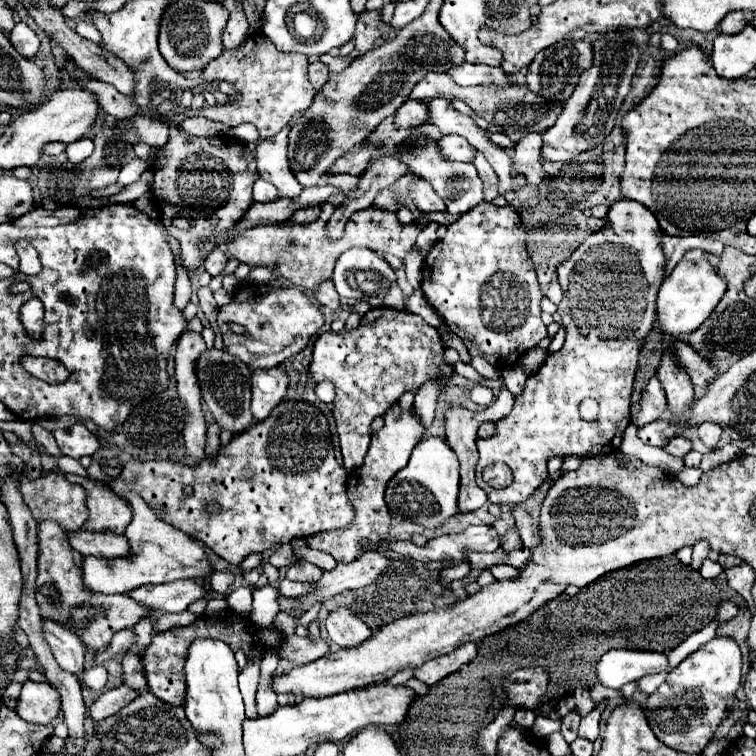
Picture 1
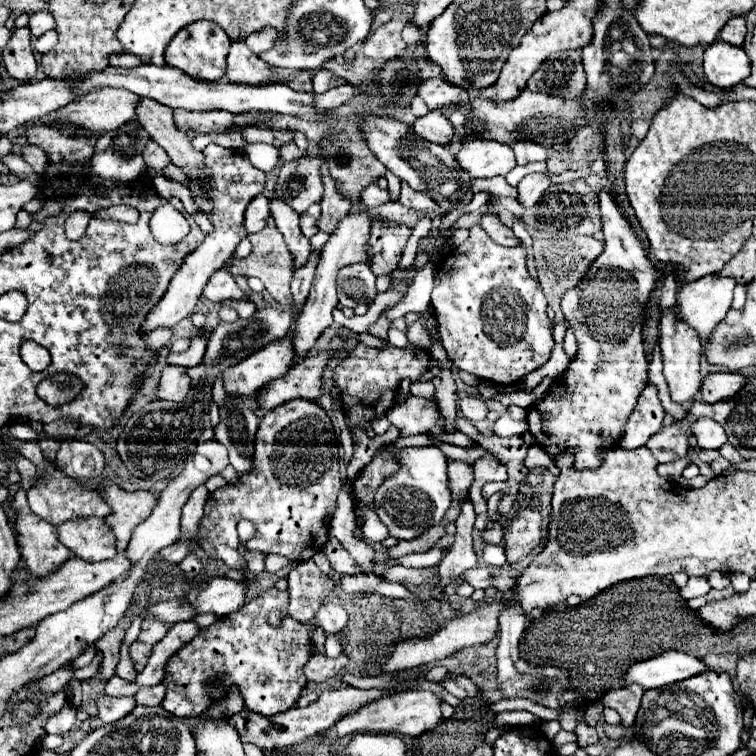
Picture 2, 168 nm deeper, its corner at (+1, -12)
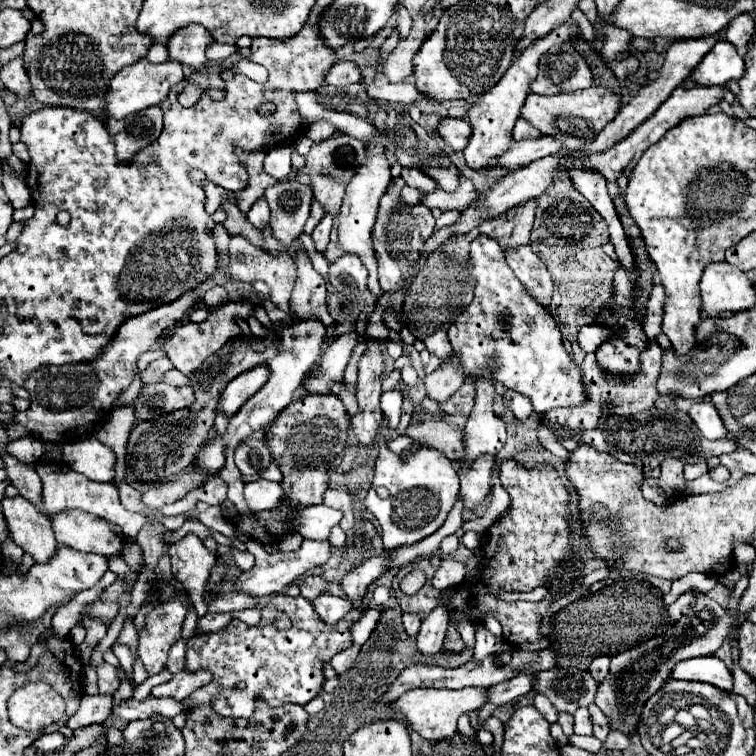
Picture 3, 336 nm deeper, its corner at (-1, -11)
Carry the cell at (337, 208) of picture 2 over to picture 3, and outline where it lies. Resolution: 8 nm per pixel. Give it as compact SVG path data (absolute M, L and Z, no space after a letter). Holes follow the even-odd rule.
M325 215L321 219L321 223L315 227L315 231L311 233L313 241L315 241L315 251L317 253L323 253L327 243L329 243L329 235L331 235L331 227L333 227L333 217L331 215Z

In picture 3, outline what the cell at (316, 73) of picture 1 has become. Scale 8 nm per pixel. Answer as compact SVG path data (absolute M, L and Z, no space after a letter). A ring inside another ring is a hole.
M337 61L329 75L327 75L327 85L351 85L351 83L357 83L361 81L359 77L359 67L357 63L353 61Z

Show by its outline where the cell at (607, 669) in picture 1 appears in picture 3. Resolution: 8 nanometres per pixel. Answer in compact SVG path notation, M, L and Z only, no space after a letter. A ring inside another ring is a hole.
M715 655L679 661L675 665L671 677L685 679L685 681L701 681L701 683L715 685L721 691L733 691L733 675L727 669L727 665L721 659L717 659Z

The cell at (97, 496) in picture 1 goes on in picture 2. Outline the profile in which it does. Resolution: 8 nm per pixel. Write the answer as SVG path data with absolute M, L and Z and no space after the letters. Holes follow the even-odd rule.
M117 484L109 486L109 492L105 496L107 504L111 506L111 514L105 518L107 526L113 530L117 538L117 548L125 550L129 544L129 538L137 524L141 524L157 504L155 496L151 492L139 490L139 492L125 492Z

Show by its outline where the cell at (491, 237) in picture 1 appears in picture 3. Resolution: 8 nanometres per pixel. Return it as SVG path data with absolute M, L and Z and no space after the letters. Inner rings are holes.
M481 235L471 243L469 271L477 279L477 293L473 303L449 327L449 341L465 373L483 375L483 367L495 361L499 369L491 377L507 389L529 397L539 415L555 407L577 407L577 403L585 403L579 365L565 351L555 319L533 301L513 271L509 271L495 239Z

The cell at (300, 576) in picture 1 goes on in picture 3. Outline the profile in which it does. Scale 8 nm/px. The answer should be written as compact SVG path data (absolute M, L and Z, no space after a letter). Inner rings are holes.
M305 577L301 583L299 583L299 589L301 589L301 595L305 599L315 599L317 595L325 593L327 591L327 581L323 577Z

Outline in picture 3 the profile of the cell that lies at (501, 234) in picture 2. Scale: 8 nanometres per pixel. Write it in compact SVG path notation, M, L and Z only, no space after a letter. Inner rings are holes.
M523 245L519 249L507 249L505 251L507 265L513 269L517 279L525 285L529 295L545 309L551 307L553 297L553 279L545 267L545 263L531 251L529 245Z

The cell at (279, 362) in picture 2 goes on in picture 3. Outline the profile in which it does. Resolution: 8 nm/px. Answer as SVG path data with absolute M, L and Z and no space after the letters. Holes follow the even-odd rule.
M259 365L259 367L253 367L251 371L241 373L221 393L219 403L217 403L217 413L223 413L227 417L231 417L233 413L237 413L243 407L243 403L249 397L253 397L265 385L267 377L269 377L267 365Z

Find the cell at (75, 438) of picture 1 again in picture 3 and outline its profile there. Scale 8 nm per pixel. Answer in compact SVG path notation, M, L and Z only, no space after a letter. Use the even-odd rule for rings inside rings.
M81 439L63 447L63 461L87 475L92 481L113 481L115 479L115 451L103 445L99 439Z

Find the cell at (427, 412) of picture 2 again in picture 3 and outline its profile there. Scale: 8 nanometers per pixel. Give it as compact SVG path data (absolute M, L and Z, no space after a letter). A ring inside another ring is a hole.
M449 357L439 365L439 369L425 377L427 395L437 403L445 403L463 385L465 377L467 375L465 371L461 371L461 363L457 363L455 357Z

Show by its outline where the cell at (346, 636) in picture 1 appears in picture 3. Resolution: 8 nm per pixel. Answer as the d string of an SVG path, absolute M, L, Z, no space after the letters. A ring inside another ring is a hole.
M325 593L325 595L319 595L319 599L313 599L313 607L325 623L337 623L353 609L353 603L349 603L347 599L333 597L333 595Z

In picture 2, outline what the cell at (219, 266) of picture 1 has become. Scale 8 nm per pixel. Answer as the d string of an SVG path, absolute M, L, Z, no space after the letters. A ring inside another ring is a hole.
M221 268L219 272L215 272L209 278L203 294L213 302L221 302L221 300L227 300L227 298L243 298L245 292L237 286L231 272L227 268Z

